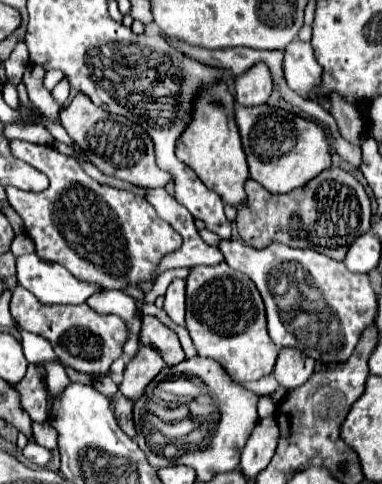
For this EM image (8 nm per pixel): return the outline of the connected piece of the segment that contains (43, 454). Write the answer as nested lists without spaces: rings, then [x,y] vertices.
[[[29,442],[29,444],[25,446],[23,454],[25,454],[33,464],[37,464],[37,466],[41,466],[41,468],[51,462],[51,452],[49,452],[47,448],[35,444],[35,442]]]

